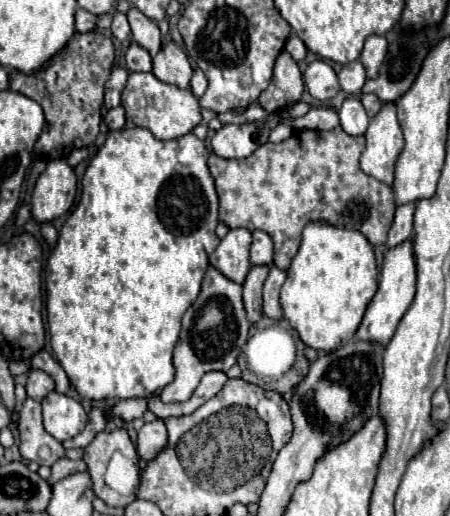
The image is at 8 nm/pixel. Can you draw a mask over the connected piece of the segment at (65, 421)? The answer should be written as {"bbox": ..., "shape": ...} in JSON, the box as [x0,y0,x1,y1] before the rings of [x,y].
{"bbox":[41,390,87,442],"shape":[[[53,390],[41,400],[41,404],[43,404],[43,426],[59,442],[77,436],[87,424],[87,414],[83,406],[71,396]]]}

